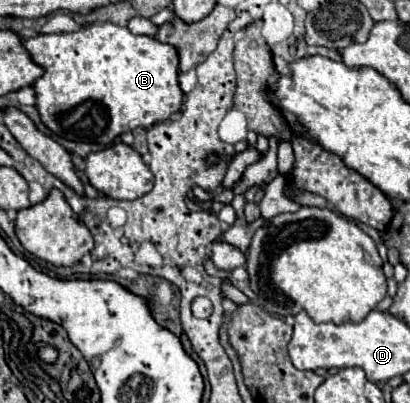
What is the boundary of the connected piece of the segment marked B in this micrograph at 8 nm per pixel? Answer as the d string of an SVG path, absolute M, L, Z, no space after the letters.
M90 23L72 33L40 33L22 45L44 69L44 75L32 85L36 109L42 123L58 137L112 145L118 135L166 121L182 109L178 53L154 37L134 35L128 27L112 23Z

